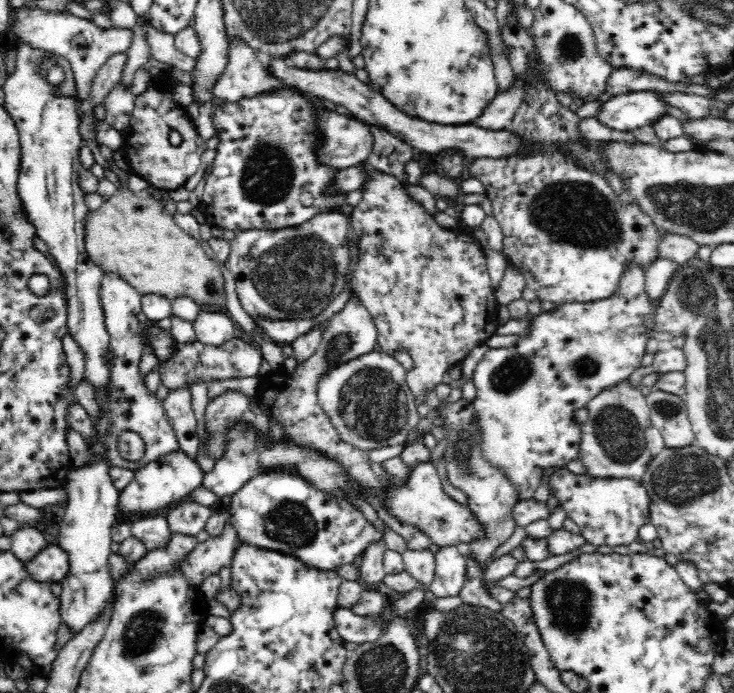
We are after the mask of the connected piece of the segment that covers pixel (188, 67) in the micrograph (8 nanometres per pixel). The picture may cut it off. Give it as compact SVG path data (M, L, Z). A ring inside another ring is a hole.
M147 24L148 34L146 36L150 46L152 60L170 64L175 68L180 68L182 72L193 74L196 71L196 59L190 58L176 48L174 35L170 33L160 33L154 31L154 27Z

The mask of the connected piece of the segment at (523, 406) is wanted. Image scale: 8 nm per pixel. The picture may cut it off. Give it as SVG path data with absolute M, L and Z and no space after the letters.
M630 265L625 270L625 275L620 279L618 290L607 299L602 299L596 302L587 303L562 303L554 308L547 308L540 315L536 315L530 326L530 331L526 338L522 337L522 340L514 347L503 348L490 348L486 352L480 362L478 362L475 371L473 372L472 380L477 388L477 395L472 401L474 410L476 410L476 422L478 422L478 428L480 428L480 446L482 449L482 456L491 464L495 466L501 466L503 471L507 474L507 477L513 482L513 485L517 488L519 500L528 500L534 496L534 491L540 484L540 476L544 474L546 468L550 466L564 467L566 463L578 458L578 440L580 440L580 425L574 421L573 414L576 410L586 407L589 400L592 400L594 396L598 396L604 388L610 388L622 380L629 378L631 374L642 364L642 358L647 351L647 343L651 338L649 336L648 328L644 325L644 320L648 317L652 317L655 313L655 308L658 304L658 298L650 298L647 295L645 287L645 271L643 268L636 267L636 265Z

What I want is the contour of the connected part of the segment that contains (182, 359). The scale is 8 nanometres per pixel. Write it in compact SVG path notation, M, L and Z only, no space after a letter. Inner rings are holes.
M234 338L220 347L210 347L194 342L194 344L176 344L174 356L160 368L161 382L166 388L180 388L184 384L191 385L196 378L200 380L224 380L224 378L250 378L260 377L258 370L263 358L260 351L251 343L246 343L241 338Z

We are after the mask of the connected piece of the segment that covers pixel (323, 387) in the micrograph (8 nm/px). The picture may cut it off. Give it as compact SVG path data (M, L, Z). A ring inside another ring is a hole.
M379 350L366 353L354 360L340 363L322 376L318 376L317 399L330 422L336 427L341 439L362 450L374 450L382 446L404 444L405 436L420 420L414 397L406 383L406 369L393 357Z

